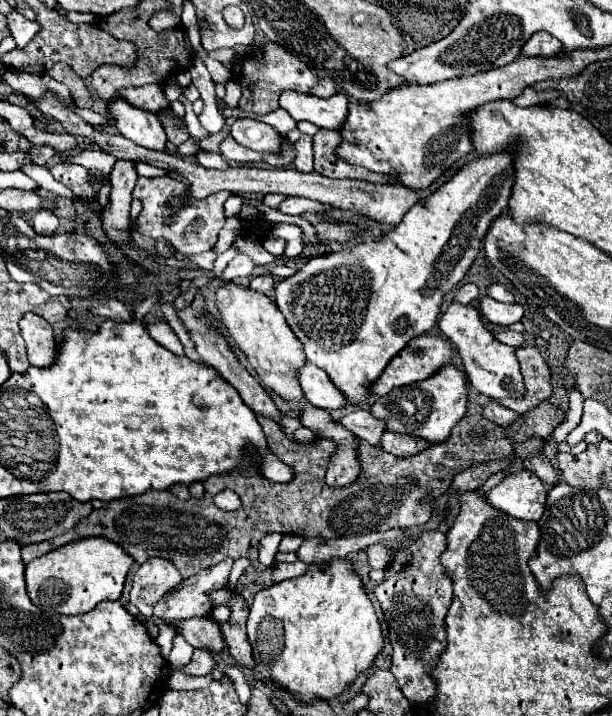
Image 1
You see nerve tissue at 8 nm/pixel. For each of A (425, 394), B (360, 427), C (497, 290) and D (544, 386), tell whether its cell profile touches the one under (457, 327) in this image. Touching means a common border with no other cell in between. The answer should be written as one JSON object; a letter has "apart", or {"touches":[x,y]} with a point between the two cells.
{"A":{"touches":[465,374]},"B":"apart","C":"apart","D":{"touches":[522,380]}}

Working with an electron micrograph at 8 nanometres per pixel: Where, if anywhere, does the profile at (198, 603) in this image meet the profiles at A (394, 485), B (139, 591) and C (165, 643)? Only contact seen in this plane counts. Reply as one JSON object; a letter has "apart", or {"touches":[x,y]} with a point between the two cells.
{"A":{"touches":[209,567]},"B":{"touches":[165,595]},"C":{"touches":[163,621]}}

